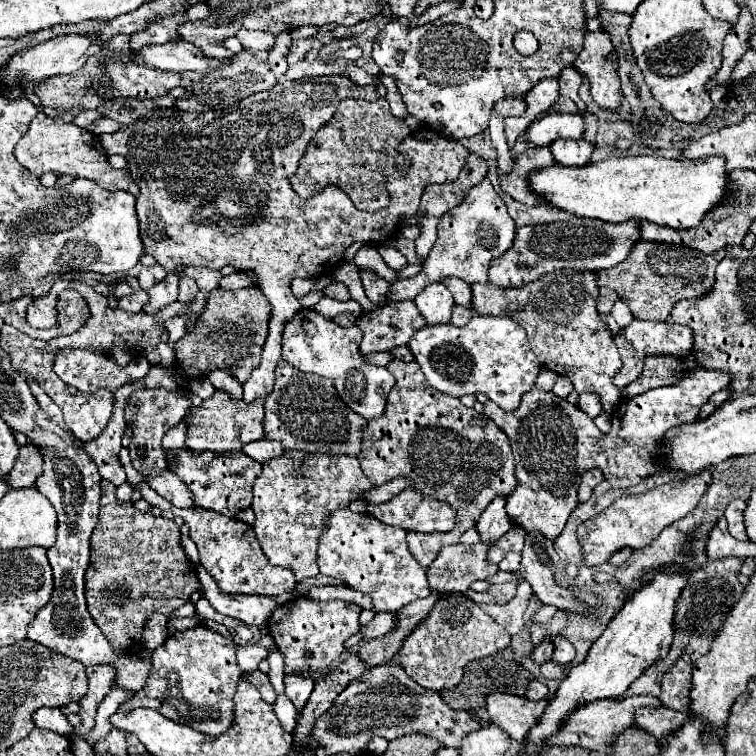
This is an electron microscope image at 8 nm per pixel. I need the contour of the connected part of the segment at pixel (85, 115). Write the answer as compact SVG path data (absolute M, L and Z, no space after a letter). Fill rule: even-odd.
M86 110L78 114L73 123L90 131L90 129L92 129L92 123L94 123L94 121L100 117L102 117L102 114L96 110Z

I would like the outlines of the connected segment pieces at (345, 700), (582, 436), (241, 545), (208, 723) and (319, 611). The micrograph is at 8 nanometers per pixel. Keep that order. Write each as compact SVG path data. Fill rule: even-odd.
M386 663L364 673L360 681L352 681L336 697L334 705L318 717L314 725L314 741L326 755L356 755L364 751L368 741L376 735L392 741L406 733L422 733L442 741L444 747L460 747L462 737L478 729L480 721L468 711L450 709L440 693L422 689L398 663ZM392 671L396 671L396 675Z
M698 367L696 373L686 375L676 385L658 387L623 400L612 417L612 429L608 433L600 433L600 429L586 413L582 413L582 409L566 399L554 397L552 391L528 391L518 409L512 413L504 413L502 407L494 405L494 401L488 401L484 405L484 413L508 435L516 459L518 485L506 499L508 517L524 531L540 531L554 541L578 505L582 471L600 467L606 481L618 489L634 487L650 475L666 471L658 461L660 441L664 441L670 429L696 421L700 407L710 395L726 387L728 381L728 373Z
M172 507L172 513L182 517L190 529L190 539L196 543L200 553L200 563L214 581L218 583L220 591L224 593L248 593L248 595L280 595L284 591L294 589L296 579L290 569L274 567L268 563L266 555L260 549L260 543L250 525L234 519L224 517L214 511L206 511L200 507L178 509Z
M202 625L170 635L158 649L152 651L152 671L148 683L130 701L122 703L122 711L150 707L164 717L190 725L208 735L224 733L234 719L234 693L240 677L236 665L236 643Z
M292 599L276 609L268 621L270 635L274 637L278 651L284 655L286 665L296 673L324 671L344 651L344 641L360 631L360 607L346 601L312 601Z

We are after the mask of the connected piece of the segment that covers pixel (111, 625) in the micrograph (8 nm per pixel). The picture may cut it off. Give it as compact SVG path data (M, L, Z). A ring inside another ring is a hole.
M102 479L100 486L98 525L90 539L90 565L86 569L86 603L94 623L102 629L110 645L114 645L114 649L130 649L130 645L140 641L142 625L150 611L160 611L172 619L174 611L182 607L194 591L202 589L202 585L196 577L196 567L188 561L180 545L180 527L172 519L143 513L130 501L120 502L116 498L116 487L106 479Z

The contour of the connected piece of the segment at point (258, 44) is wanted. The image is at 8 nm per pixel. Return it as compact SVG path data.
M242 29L242 33L238 33L236 37L242 41L242 45L248 51L270 51L274 47L274 43L276 43L276 35L266 33L266 31L256 33L256 31L244 31Z

